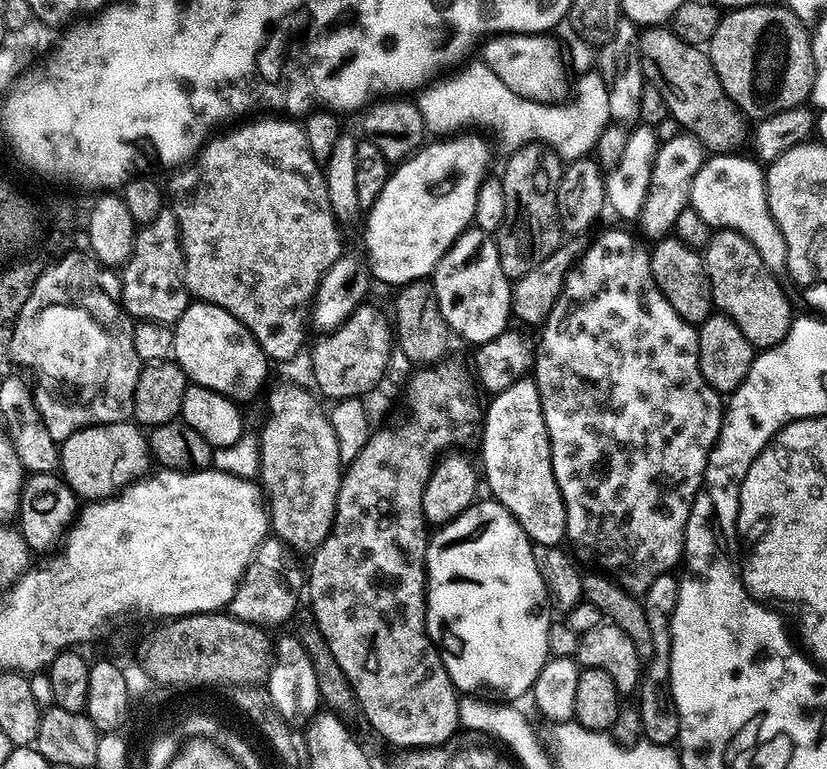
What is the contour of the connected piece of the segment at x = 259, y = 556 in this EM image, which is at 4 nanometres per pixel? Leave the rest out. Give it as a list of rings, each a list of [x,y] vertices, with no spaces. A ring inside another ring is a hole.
[[[270,536],[267,540],[264,540],[252,557],[249,569],[244,572],[240,586],[235,592],[235,598],[230,605],[231,615],[257,626],[269,626],[268,624],[280,624],[283,621],[284,623],[289,621],[299,607],[306,584],[306,574],[298,559],[300,558],[296,550],[289,547],[284,541],[277,539],[275,536]]]

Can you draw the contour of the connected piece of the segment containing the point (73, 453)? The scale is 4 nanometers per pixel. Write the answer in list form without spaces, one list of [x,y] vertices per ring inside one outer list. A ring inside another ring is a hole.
[[[119,420],[113,424],[92,424],[89,428],[70,434],[70,438],[59,445],[59,449],[59,475],[72,487],[77,497],[88,502],[115,495],[125,485],[141,479],[149,471],[147,435],[128,420]]]

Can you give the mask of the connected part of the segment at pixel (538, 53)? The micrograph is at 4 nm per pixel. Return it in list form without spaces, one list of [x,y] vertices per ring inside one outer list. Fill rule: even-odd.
[[[505,32],[492,34],[483,41],[482,61],[494,70],[502,82],[514,92],[526,99],[555,101],[564,86],[566,64],[562,58],[562,48],[549,35],[531,32]]]

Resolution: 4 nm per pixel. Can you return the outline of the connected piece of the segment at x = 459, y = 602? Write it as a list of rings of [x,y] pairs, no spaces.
[[[480,498],[466,510],[462,510],[462,514],[458,514],[458,518],[439,525],[428,537],[428,549],[424,559],[424,579],[426,581],[424,590],[424,625],[428,631],[428,637],[440,649],[440,657],[446,666],[448,676],[452,679],[452,685],[455,686],[457,693],[484,694],[480,692],[497,692],[500,695],[497,697],[503,698],[508,702],[516,702],[519,696],[527,697],[532,691],[532,684],[538,678],[542,666],[550,658],[548,631],[552,623],[554,623],[554,616],[552,616],[553,609],[550,607],[548,591],[540,573],[537,549],[523,532],[522,526],[512,516],[510,510],[504,508],[496,499],[486,498],[486,500],[483,500],[483,498]]]

